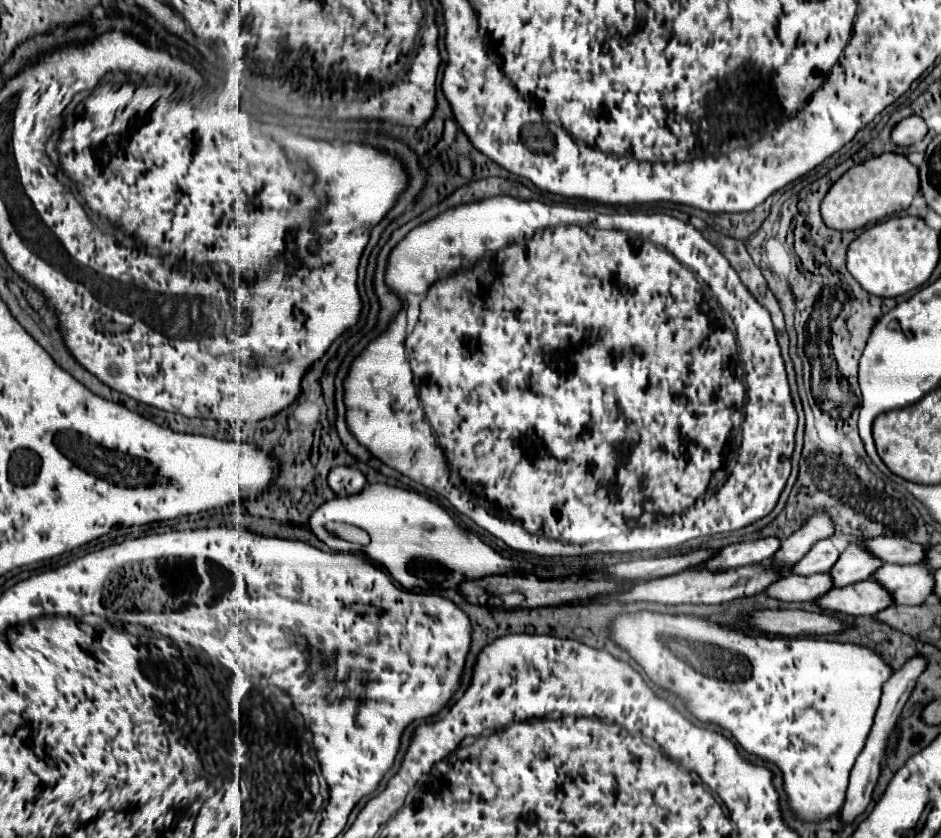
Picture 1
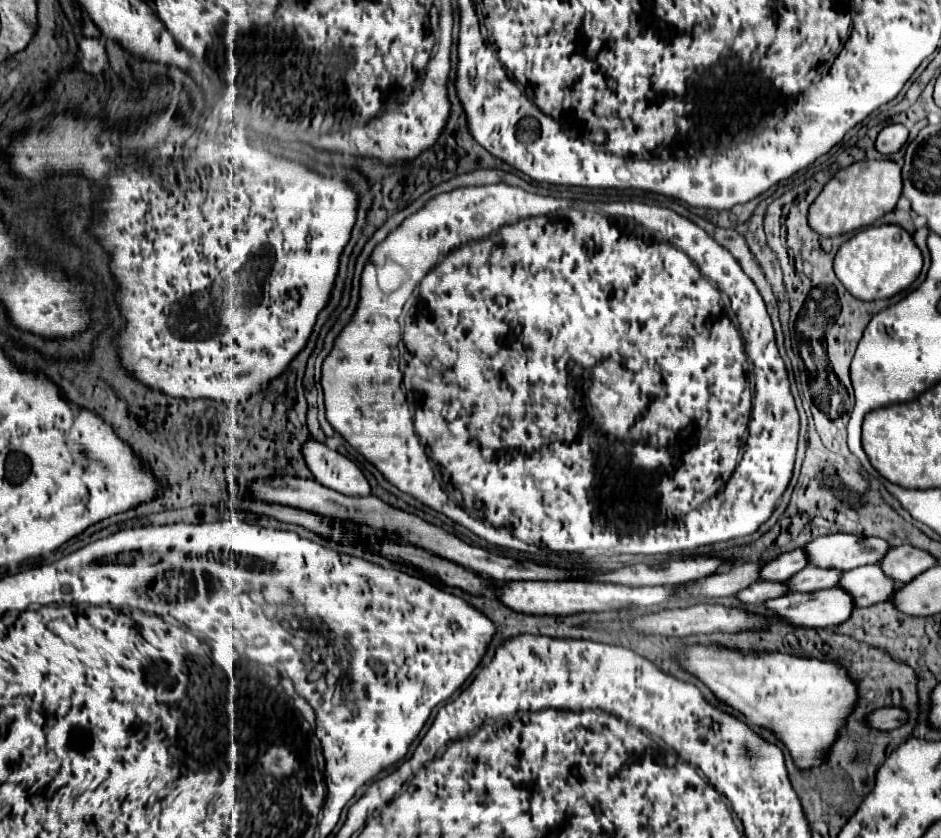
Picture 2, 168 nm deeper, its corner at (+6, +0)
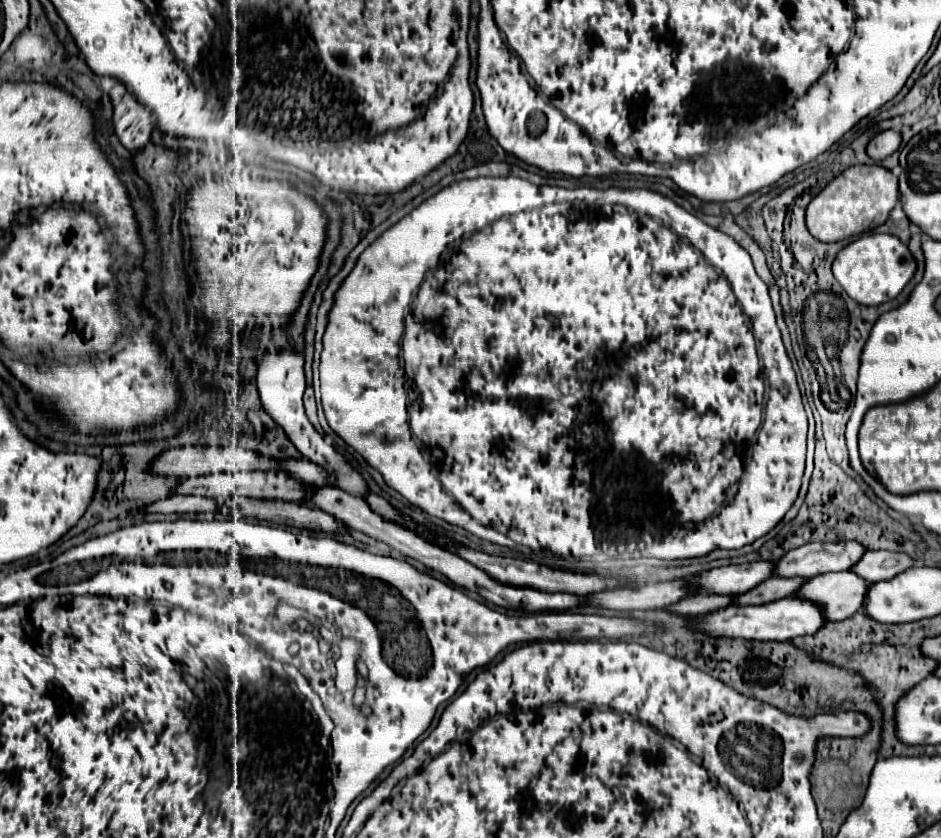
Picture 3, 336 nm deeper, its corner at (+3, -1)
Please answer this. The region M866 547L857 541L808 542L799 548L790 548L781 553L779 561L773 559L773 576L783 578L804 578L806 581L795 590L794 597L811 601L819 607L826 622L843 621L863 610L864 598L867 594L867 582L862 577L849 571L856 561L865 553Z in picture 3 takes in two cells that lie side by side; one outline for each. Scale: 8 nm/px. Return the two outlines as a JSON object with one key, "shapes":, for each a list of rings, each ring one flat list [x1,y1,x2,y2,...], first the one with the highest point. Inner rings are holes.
{"shapes":[[[838,541,833,543,827,542,808,542,799,548,790,548,781,553,779,561,773,559,774,568,773,576,783,578,804,578,815,577,815,575,823,575,823,573,847,571,860,557,865,553,866,547,860,545,857,541]],[[852,571,823,573,808,577,794,597,819,607,826,622,843,621,863,610,867,582]]]}

